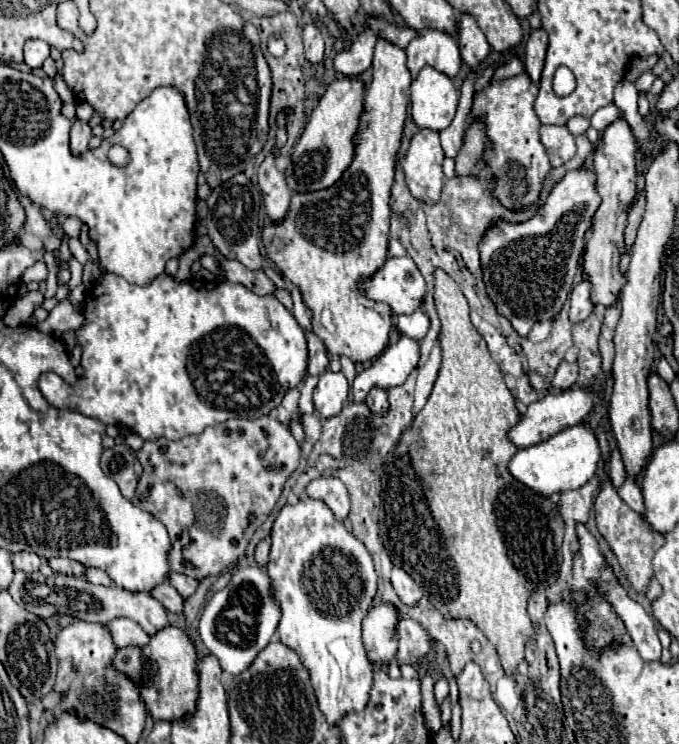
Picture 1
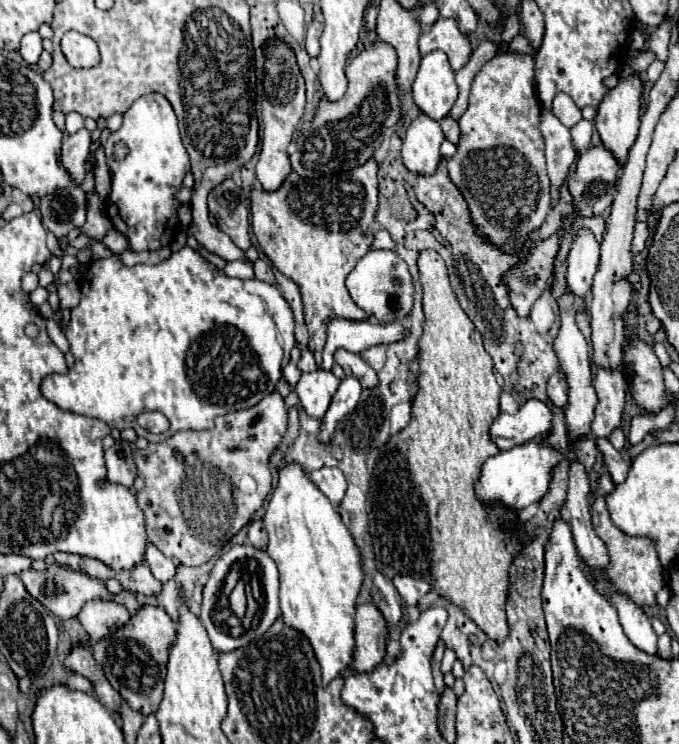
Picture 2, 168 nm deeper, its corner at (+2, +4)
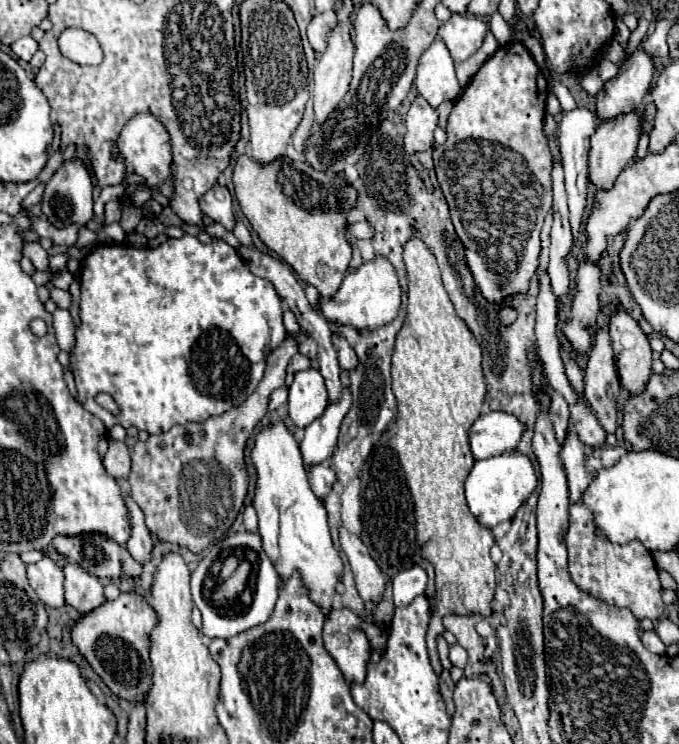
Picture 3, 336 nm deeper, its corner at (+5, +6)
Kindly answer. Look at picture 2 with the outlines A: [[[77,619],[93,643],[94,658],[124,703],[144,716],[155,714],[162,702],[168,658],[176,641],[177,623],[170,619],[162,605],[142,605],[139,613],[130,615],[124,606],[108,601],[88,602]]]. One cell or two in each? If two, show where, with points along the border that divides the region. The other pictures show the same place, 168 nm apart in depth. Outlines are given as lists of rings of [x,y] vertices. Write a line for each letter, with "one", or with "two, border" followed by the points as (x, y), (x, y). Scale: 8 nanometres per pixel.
A: two, border (131, 615), (124, 625), (93, 643)

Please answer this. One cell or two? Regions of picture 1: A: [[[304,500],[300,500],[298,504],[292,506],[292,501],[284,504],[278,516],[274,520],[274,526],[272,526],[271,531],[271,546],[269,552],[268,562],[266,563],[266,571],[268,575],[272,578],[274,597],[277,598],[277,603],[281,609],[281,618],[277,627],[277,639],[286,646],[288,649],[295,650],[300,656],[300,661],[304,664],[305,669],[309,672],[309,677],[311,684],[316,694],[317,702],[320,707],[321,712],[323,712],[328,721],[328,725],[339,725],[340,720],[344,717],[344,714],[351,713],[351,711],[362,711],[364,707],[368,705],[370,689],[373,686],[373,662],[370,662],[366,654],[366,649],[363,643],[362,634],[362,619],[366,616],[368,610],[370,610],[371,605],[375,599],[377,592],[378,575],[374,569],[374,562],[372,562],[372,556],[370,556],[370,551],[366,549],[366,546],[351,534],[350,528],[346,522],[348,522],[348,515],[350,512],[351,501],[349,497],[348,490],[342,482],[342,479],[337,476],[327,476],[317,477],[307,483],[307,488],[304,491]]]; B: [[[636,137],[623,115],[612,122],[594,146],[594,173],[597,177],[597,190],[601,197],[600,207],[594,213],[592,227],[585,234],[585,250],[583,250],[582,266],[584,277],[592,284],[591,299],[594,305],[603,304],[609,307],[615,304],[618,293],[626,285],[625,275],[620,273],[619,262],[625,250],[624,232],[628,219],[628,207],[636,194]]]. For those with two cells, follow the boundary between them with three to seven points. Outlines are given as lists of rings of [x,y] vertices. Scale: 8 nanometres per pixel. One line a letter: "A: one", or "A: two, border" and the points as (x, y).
A: two, border (305, 495), (323, 501), (331, 512), (340, 521), (345, 523)
B: one

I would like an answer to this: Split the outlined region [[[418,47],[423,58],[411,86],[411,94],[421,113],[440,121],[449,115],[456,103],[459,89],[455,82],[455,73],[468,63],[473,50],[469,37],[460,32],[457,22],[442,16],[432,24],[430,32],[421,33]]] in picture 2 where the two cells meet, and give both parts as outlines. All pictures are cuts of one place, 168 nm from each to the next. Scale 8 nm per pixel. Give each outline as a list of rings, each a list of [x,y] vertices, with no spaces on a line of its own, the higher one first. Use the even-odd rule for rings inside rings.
[[[440,16],[430,32],[421,33],[418,40],[419,53],[422,57],[429,52],[441,50],[446,54],[450,68],[454,73],[461,70],[472,54],[469,37],[460,32],[457,22]]]
[[[435,50],[425,54],[411,86],[411,94],[421,113],[429,118],[440,121],[449,115],[459,89],[445,53]]]

